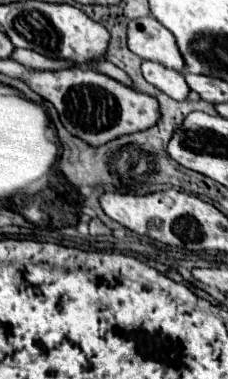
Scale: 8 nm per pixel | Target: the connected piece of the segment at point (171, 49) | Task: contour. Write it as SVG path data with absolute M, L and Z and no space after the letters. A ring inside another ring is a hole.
M136 18L128 24L128 48L142 60L160 62L170 70L186 72L186 62L174 42L174 34L156 18Z

